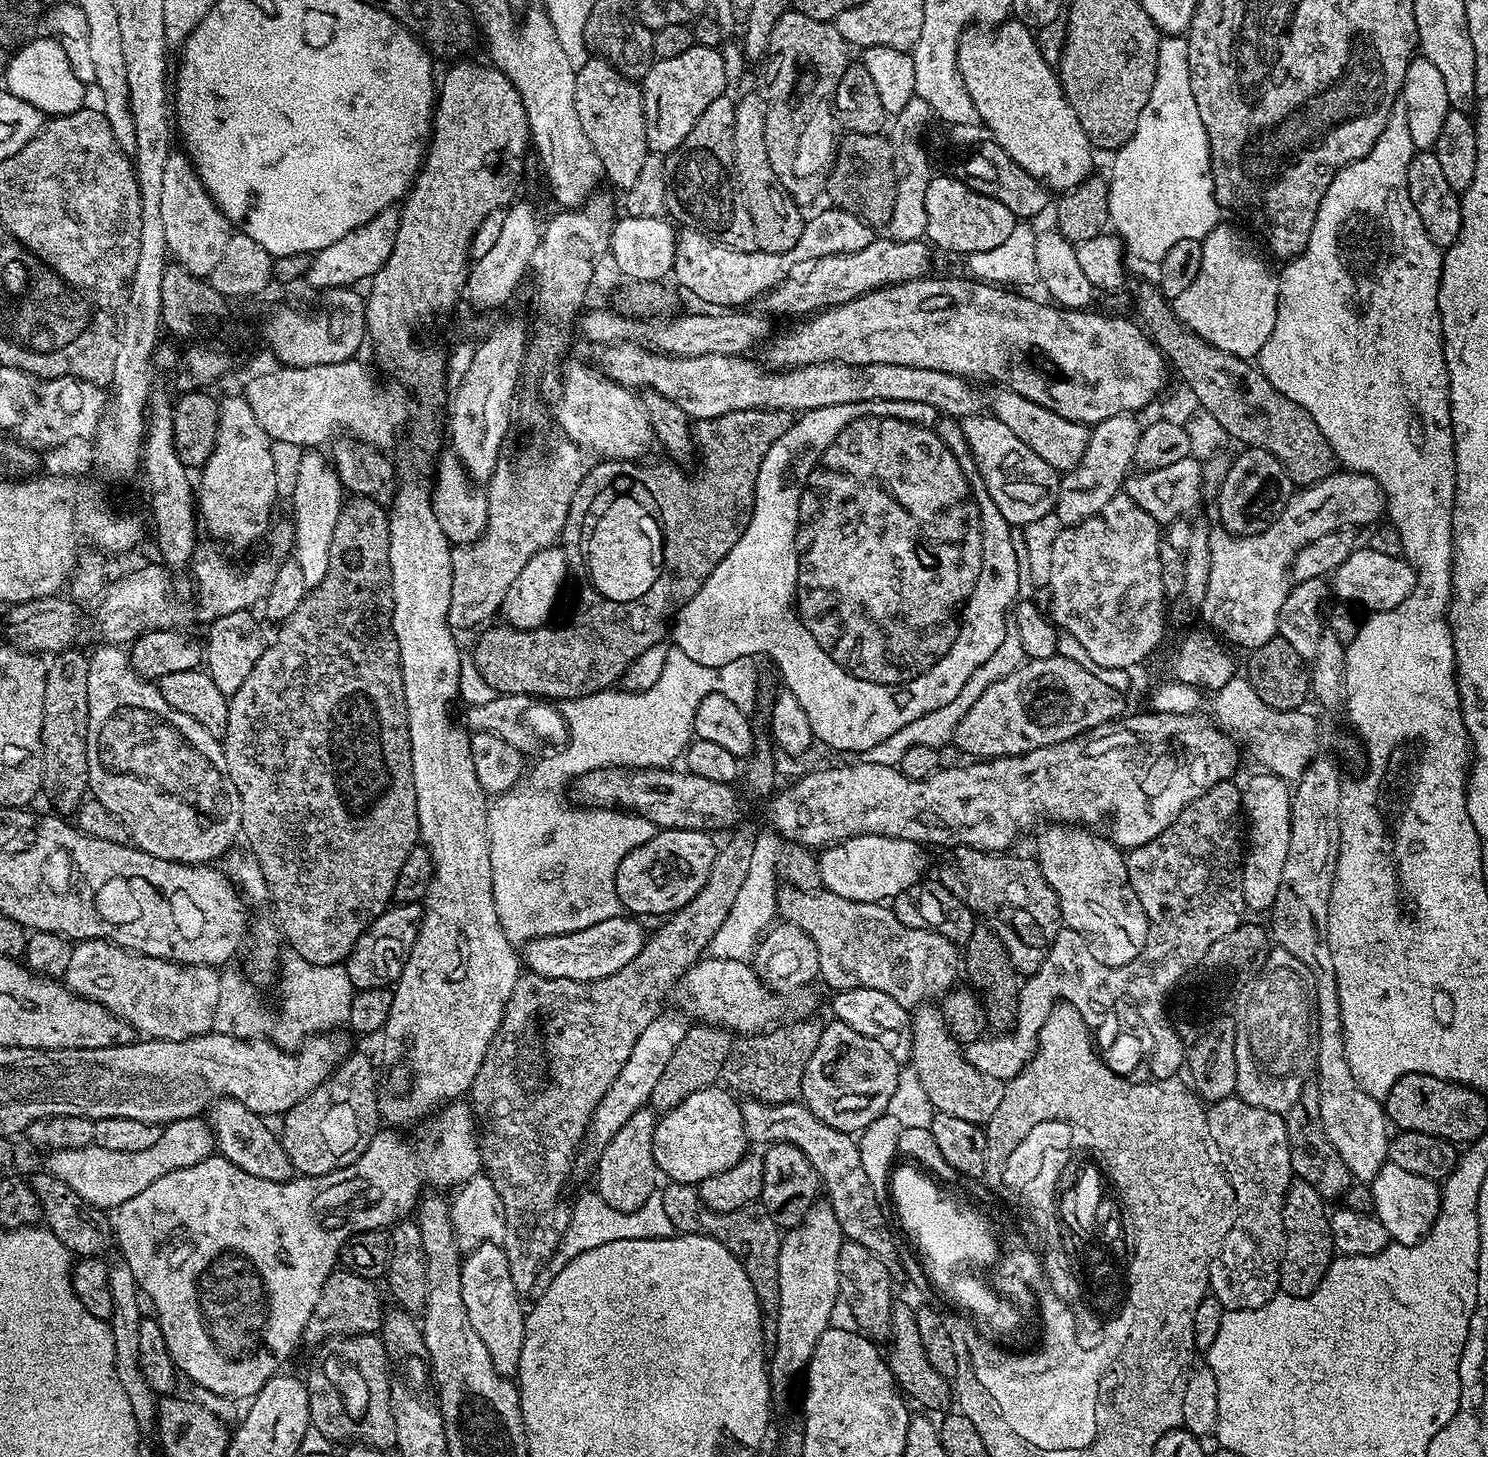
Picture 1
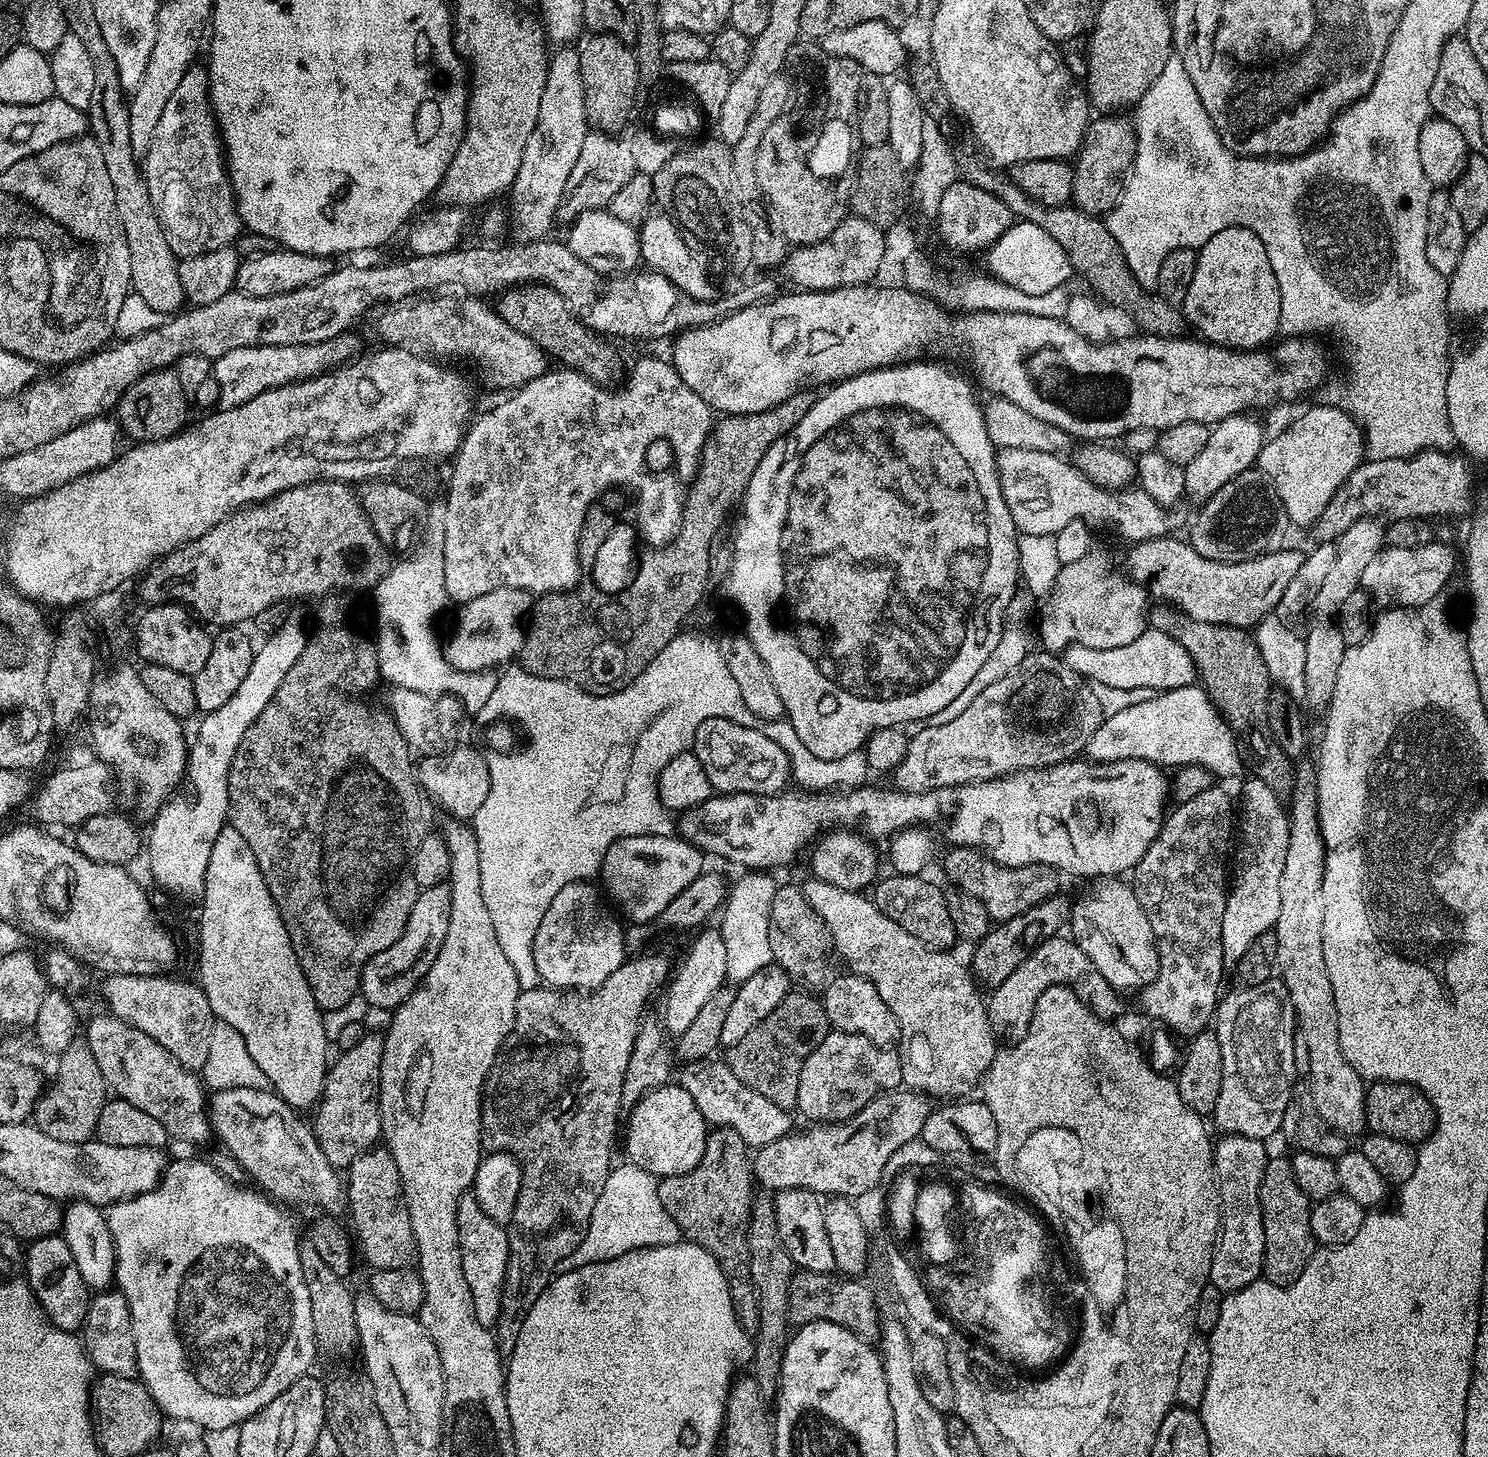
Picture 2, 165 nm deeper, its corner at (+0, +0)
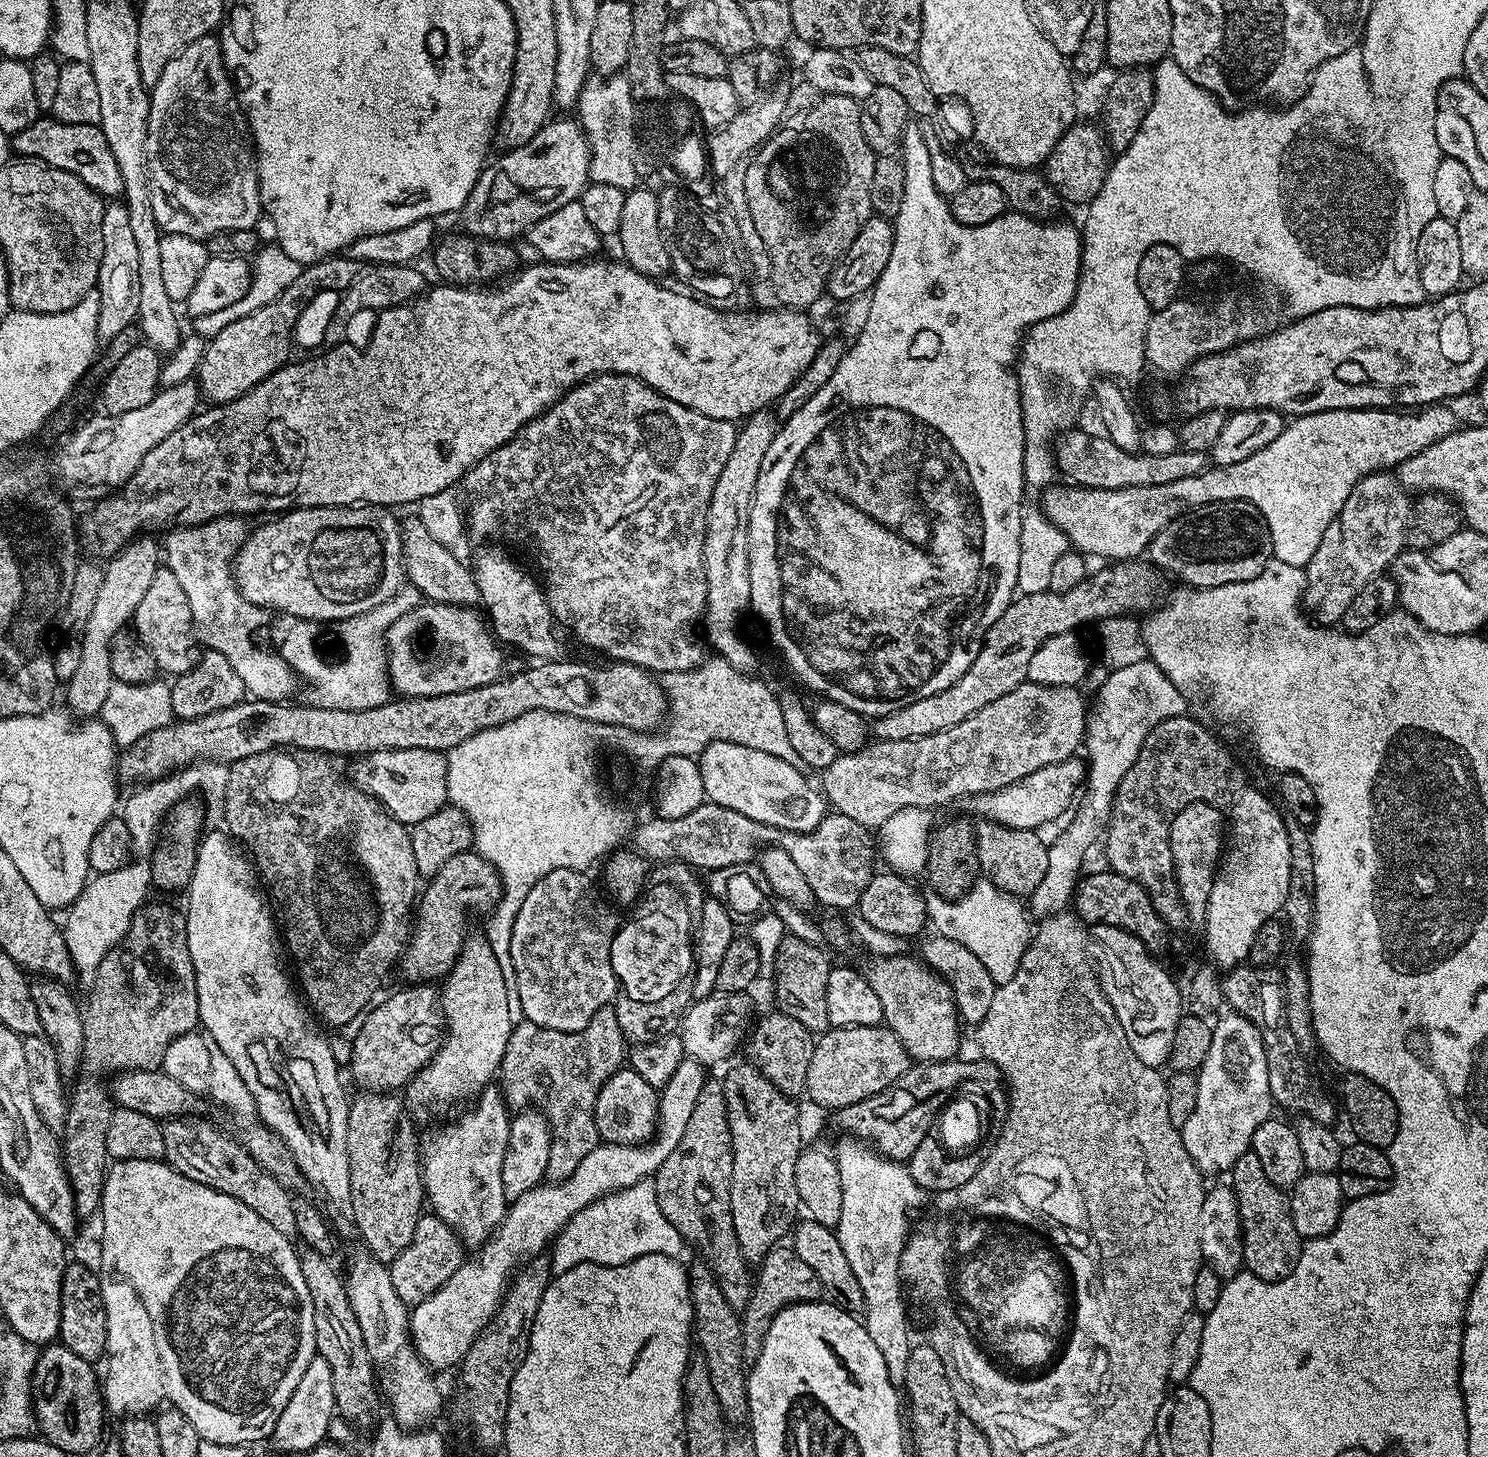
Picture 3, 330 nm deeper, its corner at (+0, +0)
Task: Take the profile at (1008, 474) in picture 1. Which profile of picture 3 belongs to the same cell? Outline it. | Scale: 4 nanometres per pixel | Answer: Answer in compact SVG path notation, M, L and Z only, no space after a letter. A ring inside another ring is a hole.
M1439 403L1419 410L1355 408L1297 416L1285 423L1282 434L1278 434L1270 446L1262 446L1262 450L1258 450L1258 454L1250 454L1250 458L1242 458L1233 464L1208 466L1197 476L1178 478L1178 482L1166 482L1166 486L1130 486L1122 490L1052 486L1043 493L1042 511L1049 522L1062 530L1075 551L1088 558L1105 556L1108 559L1105 561L1123 562L1139 557L1165 526L1187 512L1218 502L1245 500L1260 511L1270 530L1273 557L1286 562L1286 566L1305 569L1310 558L1314 558L1314 550L1318 550L1322 542L1322 534L1326 534L1326 526L1337 523L1346 498L1350 498L1350 490L1354 490L1363 476L1395 469L1406 458L1414 458L1414 454L1426 450L1426 446L1434 446L1451 432L1457 431L1456 416L1448 408L1451 407Z

